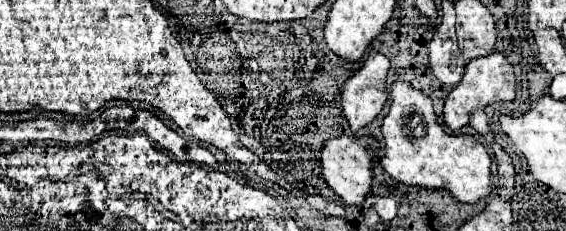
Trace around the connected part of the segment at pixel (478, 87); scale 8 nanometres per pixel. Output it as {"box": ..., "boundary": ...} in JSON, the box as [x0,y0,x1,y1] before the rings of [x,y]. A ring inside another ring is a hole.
{"box":[443,54,515,130],"boundary":[[[489,54],[481,58],[473,58],[465,64],[465,72],[461,84],[457,84],[445,98],[443,118],[451,130],[459,130],[469,122],[469,116],[475,108],[483,108],[497,100],[513,100],[515,98],[515,78],[513,68],[503,54]]]}

